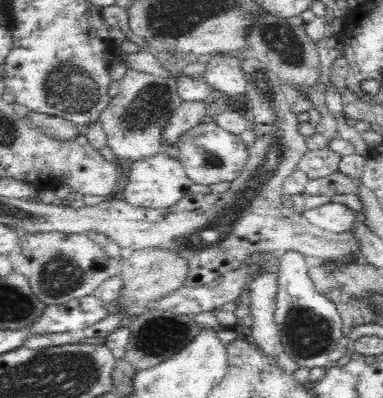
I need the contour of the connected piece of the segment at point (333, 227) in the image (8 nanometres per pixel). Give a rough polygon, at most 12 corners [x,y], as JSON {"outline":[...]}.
{"outline":[[328,202],[302,214],[315,227],[351,231],[356,211]]}

